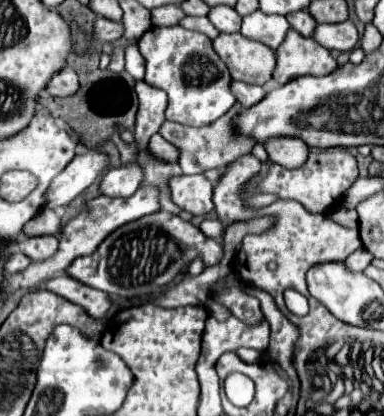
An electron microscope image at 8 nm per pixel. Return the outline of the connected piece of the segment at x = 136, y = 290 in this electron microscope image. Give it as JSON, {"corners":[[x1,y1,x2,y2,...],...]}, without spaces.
{"corners":[[157,211,115,229,105,237,93,255,77,257,65,269,65,273,79,283,99,289,111,297,131,299,159,291,163,285,173,281,181,267,191,263,195,255,201,255,209,267,217,265,223,259,223,241,203,239,203,233,189,221,183,221,171,213]]}

